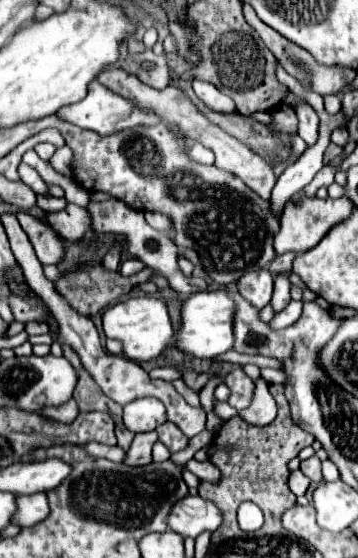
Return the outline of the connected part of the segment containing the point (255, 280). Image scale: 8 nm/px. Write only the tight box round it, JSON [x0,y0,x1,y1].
[238,269,274,309]

